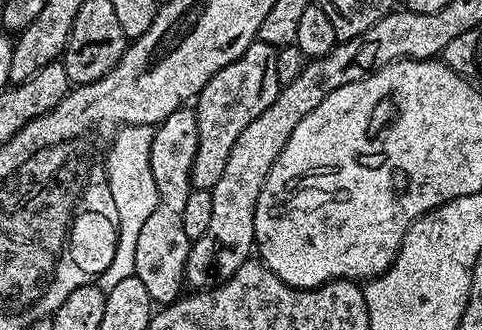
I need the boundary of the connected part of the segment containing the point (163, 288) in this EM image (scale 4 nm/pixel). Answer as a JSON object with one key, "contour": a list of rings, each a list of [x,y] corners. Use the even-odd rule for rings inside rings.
{"contour":[[[184,106],[169,114],[155,128],[155,141],[151,147],[151,169],[153,182],[157,182],[159,201],[141,226],[141,235],[137,238],[135,255],[135,275],[141,278],[149,298],[159,306],[166,306],[179,299],[185,292],[187,279],[187,259],[192,240],[182,227],[185,201],[193,190],[191,167],[197,154],[197,118],[195,109]]]}

